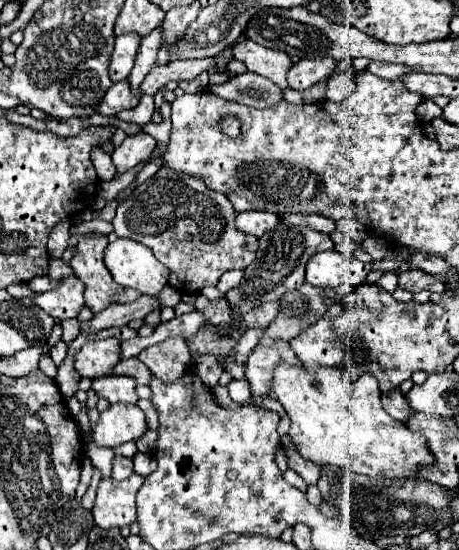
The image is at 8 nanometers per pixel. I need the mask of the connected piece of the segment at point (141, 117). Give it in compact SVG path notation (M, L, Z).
M142 94L142 96L140 96L140 104L138 104L136 108L128 110L128 112L120 112L120 114L118 114L118 118L126 120L126 122L146 124L146 122L150 122L152 114L154 114L154 98L152 98L152 96Z

